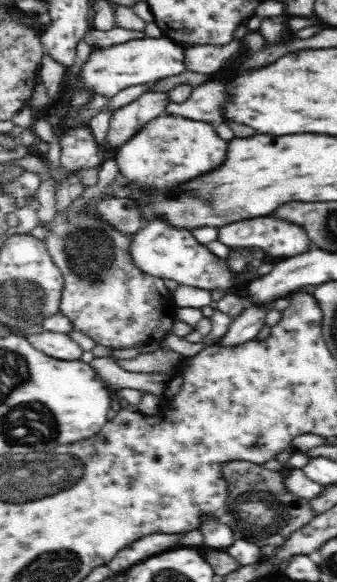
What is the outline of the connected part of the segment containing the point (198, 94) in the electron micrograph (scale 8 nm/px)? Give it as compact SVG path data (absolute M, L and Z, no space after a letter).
M208 82L208 84L202 84L200 88L194 88L192 96L183 103L170 101L166 112L168 115L177 114L184 118L202 120L202 122L218 126L220 122L224 122L222 110L224 110L226 98L228 98L228 84Z

